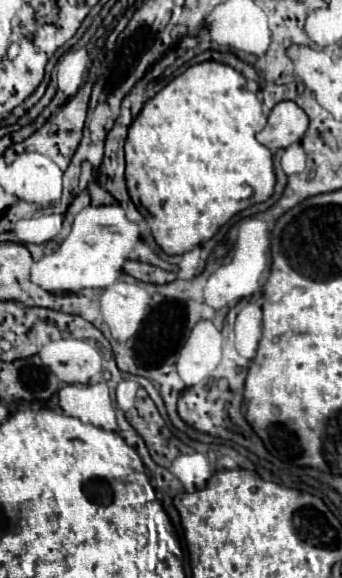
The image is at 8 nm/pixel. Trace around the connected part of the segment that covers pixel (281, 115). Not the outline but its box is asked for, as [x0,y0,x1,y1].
[256,102,308,152]

